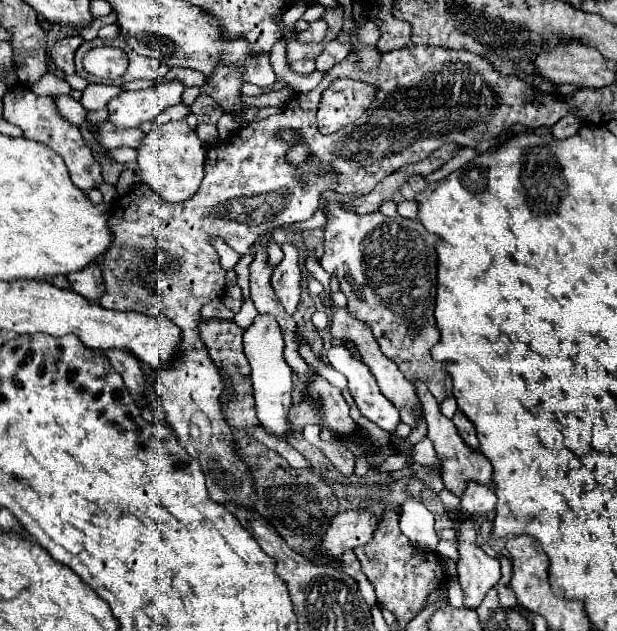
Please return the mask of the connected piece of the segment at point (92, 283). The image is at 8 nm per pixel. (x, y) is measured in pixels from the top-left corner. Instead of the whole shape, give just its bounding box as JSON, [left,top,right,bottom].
[67,262,103,302]

